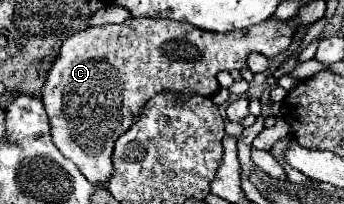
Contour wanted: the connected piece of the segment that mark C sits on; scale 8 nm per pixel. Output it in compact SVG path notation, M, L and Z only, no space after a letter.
M132 17L120 25L78 31L64 41L42 87L42 103L52 125L52 141L64 157L78 165L94 187L108 187L106 183L114 175L112 151L116 139L132 127L140 109L156 93L186 91L212 97L218 91L218 71L244 69L250 53L262 53L268 59L284 53L296 29L296 19L268 19L250 29L214 33L180 21Z

